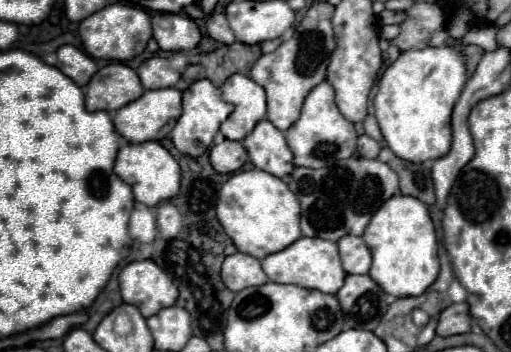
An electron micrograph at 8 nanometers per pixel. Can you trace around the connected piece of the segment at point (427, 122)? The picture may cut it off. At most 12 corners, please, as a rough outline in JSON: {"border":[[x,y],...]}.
{"border":[[454,46],[408,50],[376,94],[388,148],[406,162],[450,150],[466,84]]}

